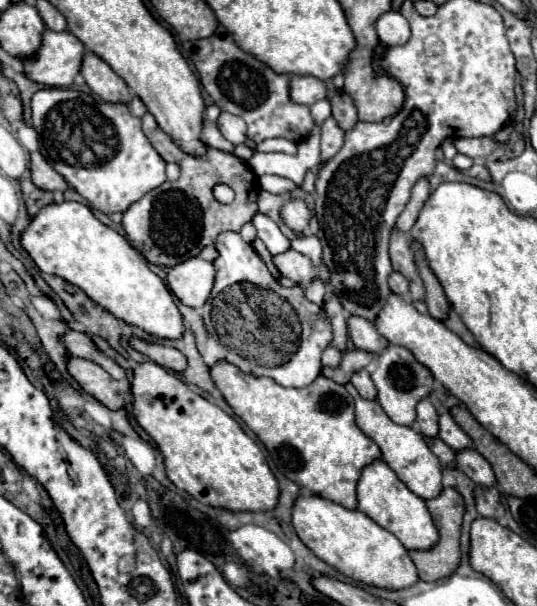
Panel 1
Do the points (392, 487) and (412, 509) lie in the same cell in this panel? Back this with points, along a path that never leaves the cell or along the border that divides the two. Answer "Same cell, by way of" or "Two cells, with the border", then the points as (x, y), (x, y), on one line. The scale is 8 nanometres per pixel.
Same cell, by way of (395, 503)

